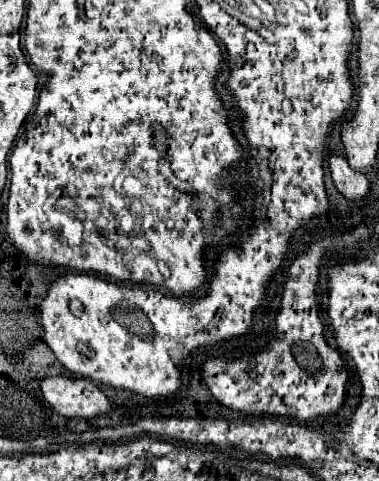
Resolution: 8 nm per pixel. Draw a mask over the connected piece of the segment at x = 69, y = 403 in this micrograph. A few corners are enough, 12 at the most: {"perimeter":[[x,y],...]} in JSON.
{"perimeter":[[44,377],[44,399],[64,417],[90,419],[112,409],[78,377]]}

